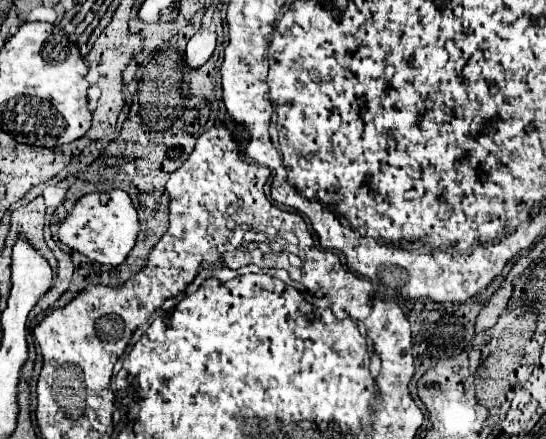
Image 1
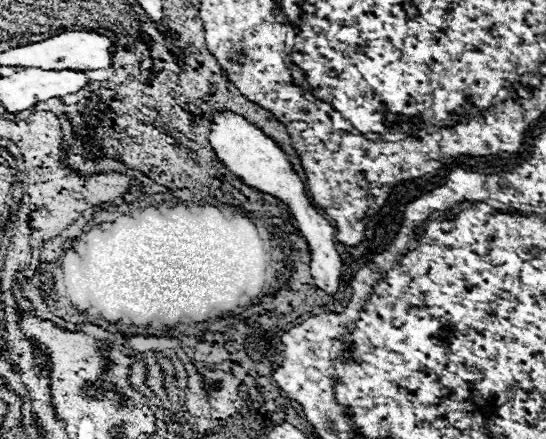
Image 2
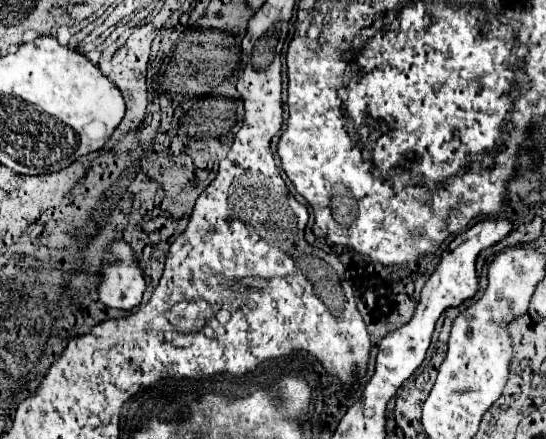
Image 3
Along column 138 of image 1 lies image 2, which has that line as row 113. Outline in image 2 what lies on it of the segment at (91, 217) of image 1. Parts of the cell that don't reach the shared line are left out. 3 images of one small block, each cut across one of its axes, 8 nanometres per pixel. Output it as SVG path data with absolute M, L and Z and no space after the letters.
M224 112L212 120L212 132L210 132L208 140L214 148L214 152L218 154L218 158L226 164L226 168L232 174L240 176L248 186L258 188L262 192L268 192L268 194L284 200L290 206L292 214L296 216L296 222L300 224L300 232L308 242L310 272L312 272L314 284L328 294L336 294L338 280L340 280L340 266L342 266L342 260L340 260L336 246L334 246L336 230L312 206L310 198L304 192L304 184L300 182L300 178L290 168L284 152L268 136L264 136L258 128L254 128L246 118L236 116L232 112Z

